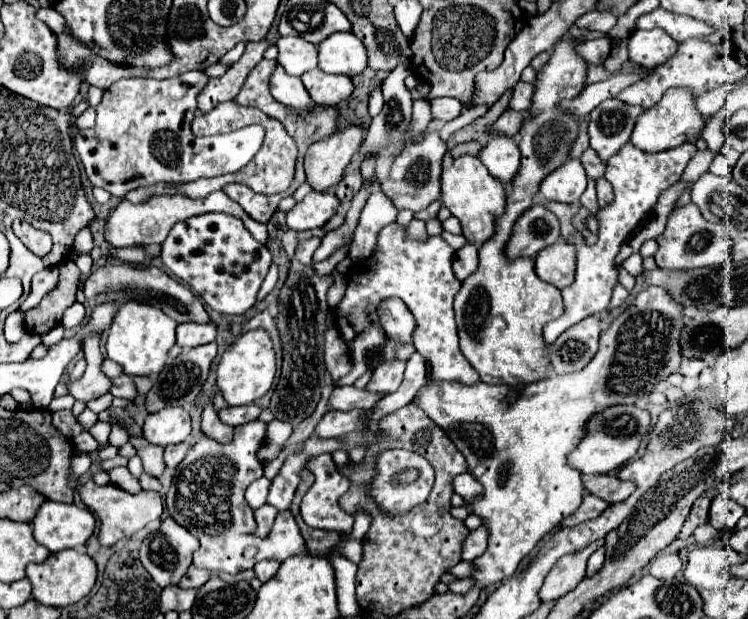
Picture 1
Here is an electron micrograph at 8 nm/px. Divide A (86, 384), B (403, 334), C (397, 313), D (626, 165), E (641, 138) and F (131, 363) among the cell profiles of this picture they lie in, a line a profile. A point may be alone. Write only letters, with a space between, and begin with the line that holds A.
A
B C
D
E
F

